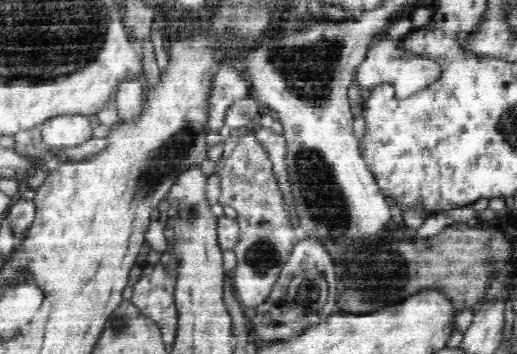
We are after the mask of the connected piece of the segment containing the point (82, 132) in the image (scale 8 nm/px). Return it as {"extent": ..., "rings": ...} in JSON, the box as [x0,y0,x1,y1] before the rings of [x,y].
{"extent":[41,114,93,147],"rings":[[[66,114],[46,120],[41,126],[41,140],[50,147],[78,147],[93,138],[88,115]]]}

